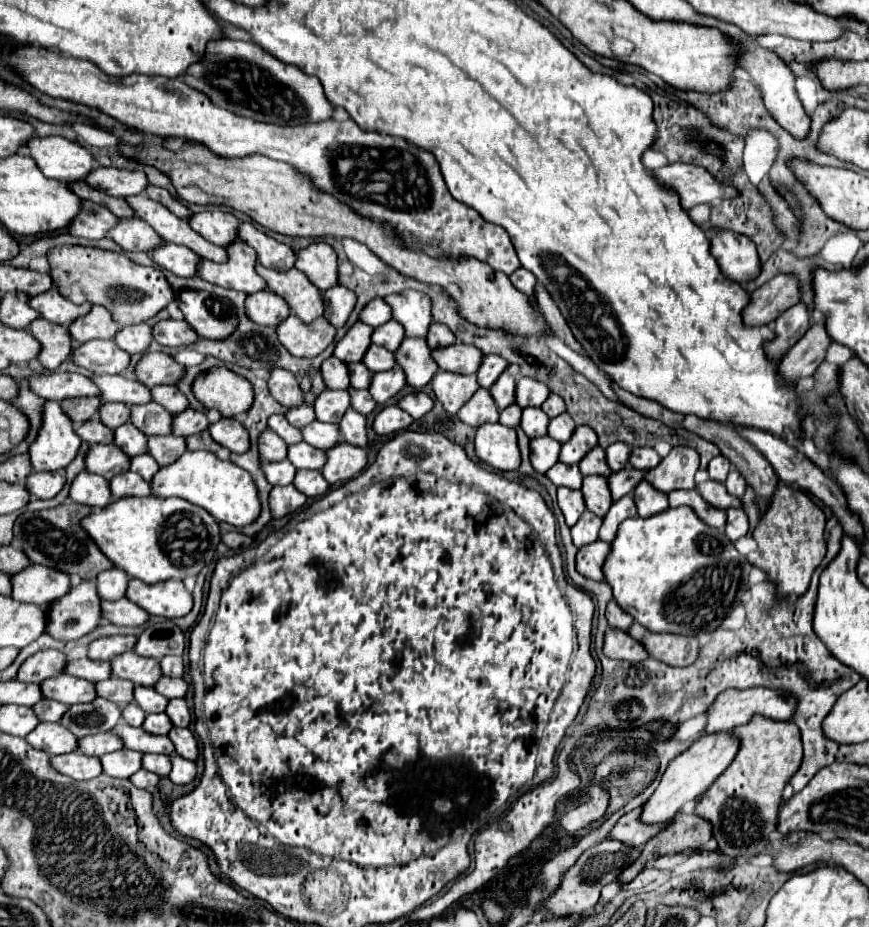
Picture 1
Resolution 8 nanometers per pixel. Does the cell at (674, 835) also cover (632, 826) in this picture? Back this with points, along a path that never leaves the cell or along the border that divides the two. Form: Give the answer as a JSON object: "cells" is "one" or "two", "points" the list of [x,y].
{"cells":"two","points":[[642,847],[650,839],[653,839],[656,835],[658,835],[658,833],[665,831],[673,823],[673,820]]}

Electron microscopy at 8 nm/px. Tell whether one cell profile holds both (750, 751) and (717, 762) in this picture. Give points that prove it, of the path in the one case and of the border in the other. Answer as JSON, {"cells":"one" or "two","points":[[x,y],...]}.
{"cells":"two","points":[[709,789],[712,783],[730,766],[730,763],[734,762],[740,750],[741,740],[739,740],[737,735],[734,735],[733,730]]}

